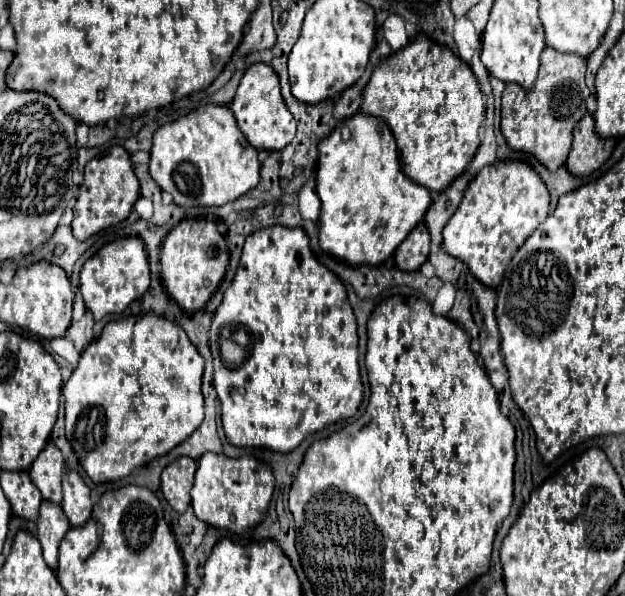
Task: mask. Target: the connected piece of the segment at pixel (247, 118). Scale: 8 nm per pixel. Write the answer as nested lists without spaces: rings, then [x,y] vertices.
[[[251,64],[247,68],[231,102],[231,110],[235,114],[239,130],[257,150],[283,150],[295,136],[295,122],[283,102],[279,78],[267,64]]]

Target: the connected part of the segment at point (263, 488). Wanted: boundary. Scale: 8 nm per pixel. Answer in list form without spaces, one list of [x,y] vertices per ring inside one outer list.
[[[205,454],[197,460],[199,468],[195,472],[195,484],[191,488],[191,506],[197,520],[213,528],[231,530],[237,536],[243,536],[249,528],[257,526],[267,510],[273,496],[275,478],[267,464],[255,458],[227,458],[225,454]]]

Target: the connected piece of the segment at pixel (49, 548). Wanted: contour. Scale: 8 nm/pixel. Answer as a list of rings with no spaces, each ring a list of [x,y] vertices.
[[[51,502],[41,504],[41,512],[37,520],[37,538],[43,546],[43,558],[53,570],[57,570],[59,544],[69,528],[71,524],[59,504],[51,504]]]

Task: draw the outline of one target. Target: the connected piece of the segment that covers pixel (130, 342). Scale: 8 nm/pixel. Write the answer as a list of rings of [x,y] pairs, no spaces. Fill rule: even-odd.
[[[145,314],[145,316],[129,316],[123,320],[111,320],[105,324],[101,336],[91,342],[81,358],[77,368],[73,370],[69,382],[63,386],[63,398],[65,398],[65,432],[67,432],[67,440],[73,446],[73,452],[79,458],[79,464],[85,468],[87,476],[93,482],[115,482],[121,480],[125,476],[129,476],[135,468],[147,466],[151,460],[165,456],[171,448],[175,448],[177,444],[181,444],[195,428],[199,428],[199,424],[203,422],[203,394],[201,394],[201,376],[203,376],[203,358],[197,352],[197,348],[191,344],[191,340],[187,338],[185,330],[175,324],[169,322],[161,316],[155,314]]]

